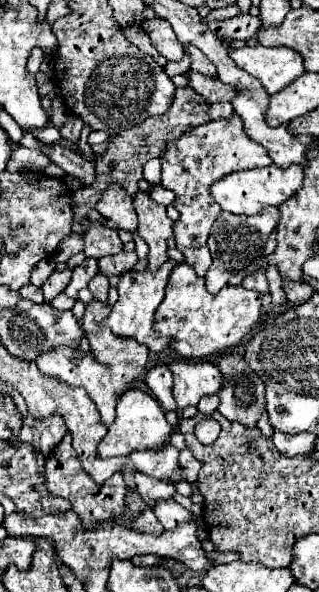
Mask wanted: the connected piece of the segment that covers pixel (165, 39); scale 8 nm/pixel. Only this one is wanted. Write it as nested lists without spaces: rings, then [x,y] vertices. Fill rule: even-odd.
[[[143,18],[141,28],[149,34],[153,48],[161,56],[165,56],[169,62],[179,62],[183,58],[183,46],[179,44],[177,36],[173,34],[173,28],[169,26],[169,22],[161,18],[151,18],[151,20]]]

